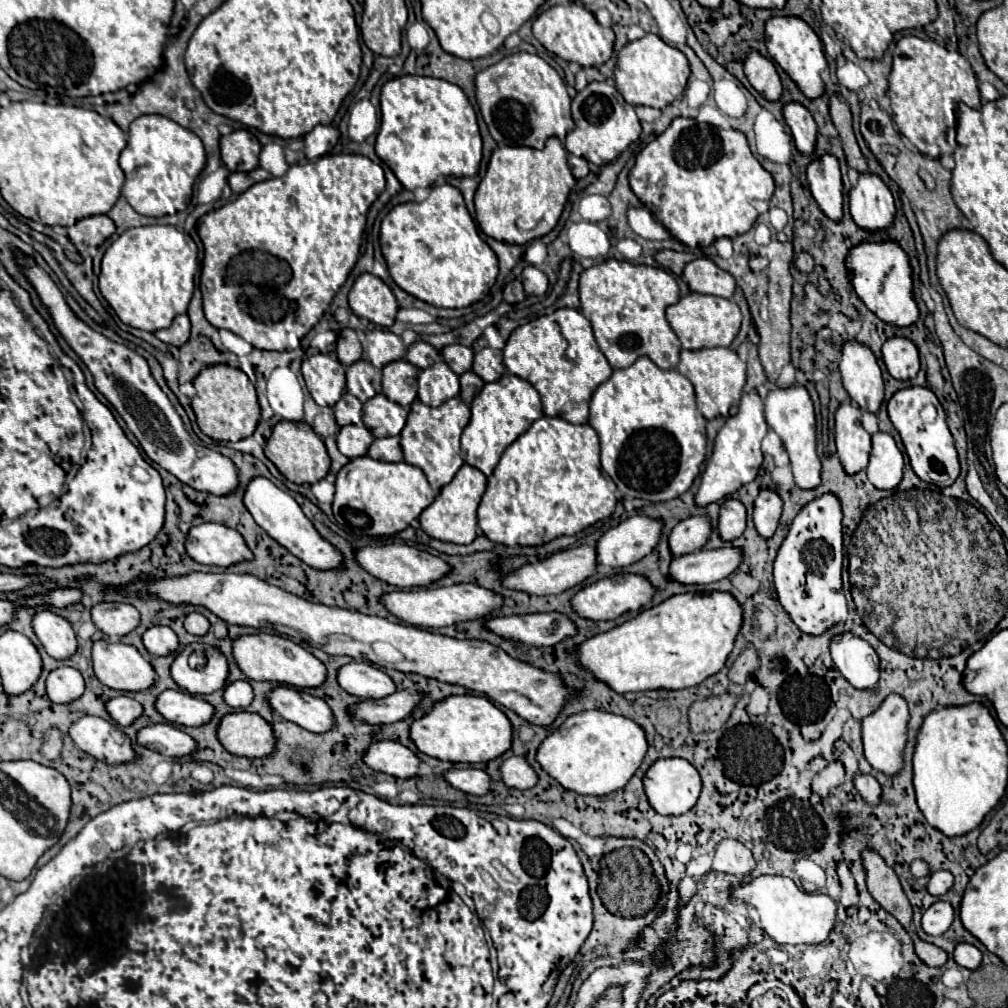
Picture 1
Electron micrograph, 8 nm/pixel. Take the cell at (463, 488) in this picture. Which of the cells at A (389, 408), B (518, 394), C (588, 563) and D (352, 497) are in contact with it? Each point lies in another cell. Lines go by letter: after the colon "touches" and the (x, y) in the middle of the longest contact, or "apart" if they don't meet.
A: apart
B: touches (477, 468)
C: apart
D: touches (427, 507)

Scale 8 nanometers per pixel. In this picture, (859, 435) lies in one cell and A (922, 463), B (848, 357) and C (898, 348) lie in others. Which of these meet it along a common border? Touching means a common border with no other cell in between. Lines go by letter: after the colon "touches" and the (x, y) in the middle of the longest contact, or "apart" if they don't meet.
A: apart
B: touches (856, 404)
C: apart

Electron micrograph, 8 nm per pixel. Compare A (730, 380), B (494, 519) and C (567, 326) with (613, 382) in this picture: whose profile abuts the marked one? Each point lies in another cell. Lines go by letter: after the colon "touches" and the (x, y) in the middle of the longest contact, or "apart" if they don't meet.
A: touches (694, 392)
B: touches (599, 458)
C: touches (593, 393)

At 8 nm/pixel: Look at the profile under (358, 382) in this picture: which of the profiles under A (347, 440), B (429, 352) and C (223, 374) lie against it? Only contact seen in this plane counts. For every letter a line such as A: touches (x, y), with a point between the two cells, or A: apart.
A: apart
B: apart
C: apart

